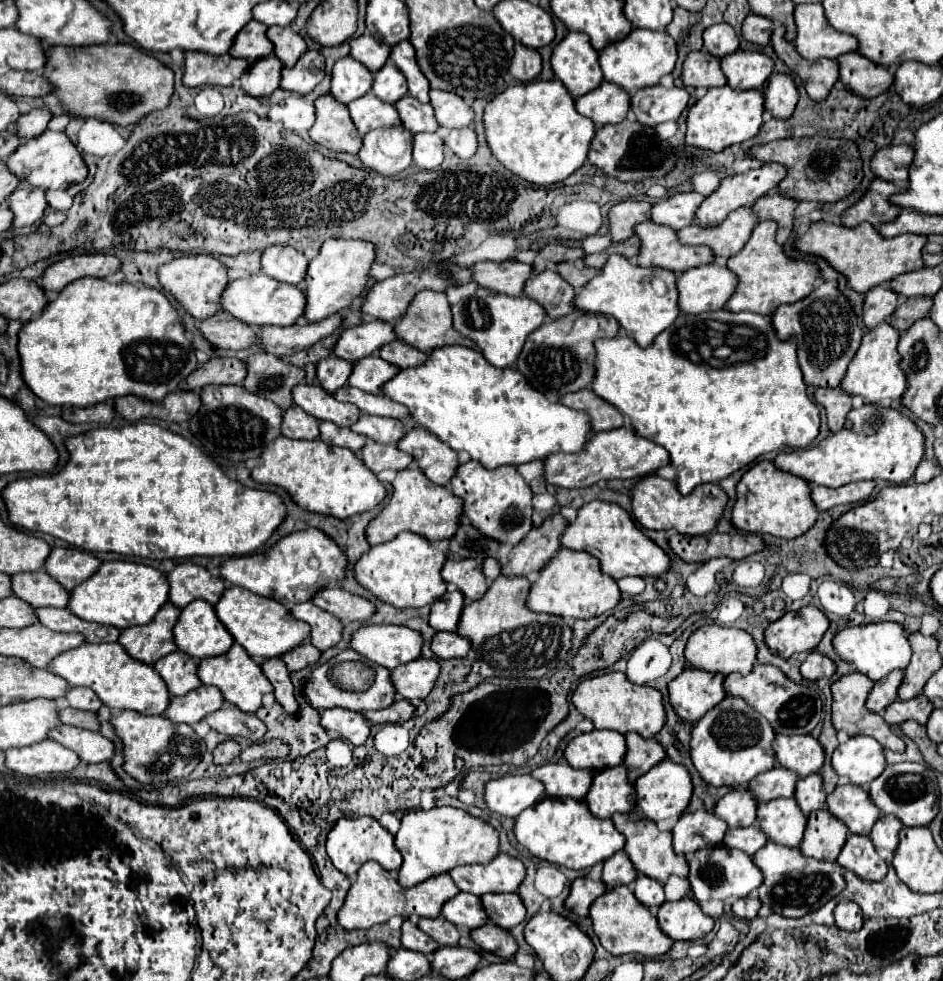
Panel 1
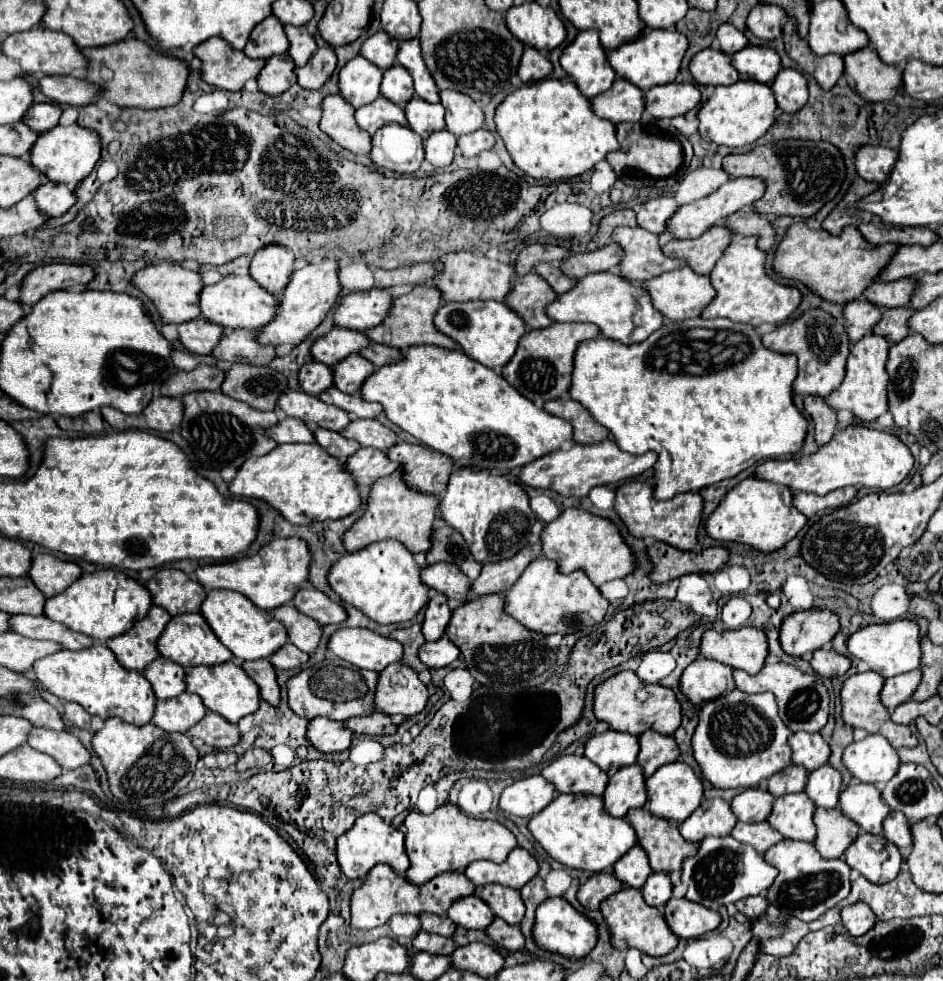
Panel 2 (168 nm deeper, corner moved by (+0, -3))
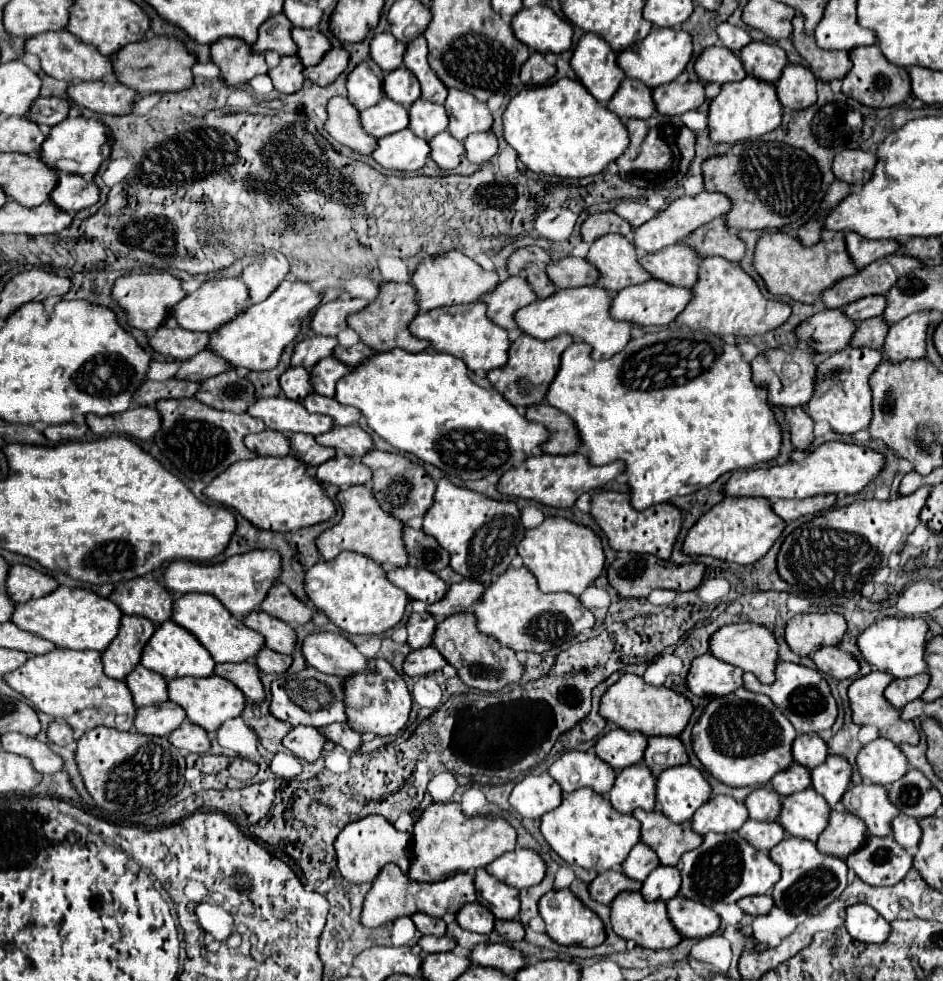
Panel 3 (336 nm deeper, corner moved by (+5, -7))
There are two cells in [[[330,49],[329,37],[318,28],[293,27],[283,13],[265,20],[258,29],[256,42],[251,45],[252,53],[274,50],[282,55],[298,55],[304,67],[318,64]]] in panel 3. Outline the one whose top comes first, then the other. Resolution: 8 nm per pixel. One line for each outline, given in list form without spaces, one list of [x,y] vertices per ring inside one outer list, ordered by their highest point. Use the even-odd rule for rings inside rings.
[[[279,13],[265,20],[258,29],[258,36],[254,45],[251,45],[252,53],[264,53],[266,50],[278,51],[282,55],[297,55],[298,47],[291,38],[293,24],[285,14]]]
[[[293,27],[291,38],[298,47],[297,55],[304,67],[315,66],[318,61],[331,49],[331,42],[327,35],[319,29]]]

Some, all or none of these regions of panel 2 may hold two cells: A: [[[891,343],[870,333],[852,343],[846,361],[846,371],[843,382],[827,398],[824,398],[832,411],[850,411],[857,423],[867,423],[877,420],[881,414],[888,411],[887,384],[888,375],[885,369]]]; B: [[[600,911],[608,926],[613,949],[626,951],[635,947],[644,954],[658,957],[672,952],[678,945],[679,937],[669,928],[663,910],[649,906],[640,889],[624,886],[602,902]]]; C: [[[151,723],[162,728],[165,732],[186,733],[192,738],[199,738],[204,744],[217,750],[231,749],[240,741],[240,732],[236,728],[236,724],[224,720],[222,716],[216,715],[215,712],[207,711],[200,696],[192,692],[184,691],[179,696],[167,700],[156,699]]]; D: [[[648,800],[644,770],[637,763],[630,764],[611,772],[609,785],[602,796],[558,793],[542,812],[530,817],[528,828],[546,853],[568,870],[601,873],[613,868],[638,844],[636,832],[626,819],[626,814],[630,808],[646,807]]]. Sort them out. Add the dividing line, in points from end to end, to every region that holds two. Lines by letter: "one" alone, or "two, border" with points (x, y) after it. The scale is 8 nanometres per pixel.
A: one
B: one
C: two, border (208, 711), (196, 722), (187, 733)
D: two, border (602, 795), (604, 807), (609, 813), (614, 817), (625, 817)

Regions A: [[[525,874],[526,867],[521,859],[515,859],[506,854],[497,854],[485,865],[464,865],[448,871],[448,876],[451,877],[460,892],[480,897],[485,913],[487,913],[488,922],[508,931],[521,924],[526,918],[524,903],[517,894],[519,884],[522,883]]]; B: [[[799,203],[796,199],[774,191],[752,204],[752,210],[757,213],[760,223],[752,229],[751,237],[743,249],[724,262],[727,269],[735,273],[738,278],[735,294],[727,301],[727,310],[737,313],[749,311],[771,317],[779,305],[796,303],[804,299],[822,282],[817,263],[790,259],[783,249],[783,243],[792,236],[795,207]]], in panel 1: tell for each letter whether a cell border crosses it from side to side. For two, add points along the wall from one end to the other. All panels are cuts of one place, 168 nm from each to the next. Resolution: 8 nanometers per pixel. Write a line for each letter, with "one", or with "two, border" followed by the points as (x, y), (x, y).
A: two, border (516, 892), (486, 893), (480, 897)
B: two, border (760, 220), (771, 219), (777, 224), (775, 239), (782, 244)

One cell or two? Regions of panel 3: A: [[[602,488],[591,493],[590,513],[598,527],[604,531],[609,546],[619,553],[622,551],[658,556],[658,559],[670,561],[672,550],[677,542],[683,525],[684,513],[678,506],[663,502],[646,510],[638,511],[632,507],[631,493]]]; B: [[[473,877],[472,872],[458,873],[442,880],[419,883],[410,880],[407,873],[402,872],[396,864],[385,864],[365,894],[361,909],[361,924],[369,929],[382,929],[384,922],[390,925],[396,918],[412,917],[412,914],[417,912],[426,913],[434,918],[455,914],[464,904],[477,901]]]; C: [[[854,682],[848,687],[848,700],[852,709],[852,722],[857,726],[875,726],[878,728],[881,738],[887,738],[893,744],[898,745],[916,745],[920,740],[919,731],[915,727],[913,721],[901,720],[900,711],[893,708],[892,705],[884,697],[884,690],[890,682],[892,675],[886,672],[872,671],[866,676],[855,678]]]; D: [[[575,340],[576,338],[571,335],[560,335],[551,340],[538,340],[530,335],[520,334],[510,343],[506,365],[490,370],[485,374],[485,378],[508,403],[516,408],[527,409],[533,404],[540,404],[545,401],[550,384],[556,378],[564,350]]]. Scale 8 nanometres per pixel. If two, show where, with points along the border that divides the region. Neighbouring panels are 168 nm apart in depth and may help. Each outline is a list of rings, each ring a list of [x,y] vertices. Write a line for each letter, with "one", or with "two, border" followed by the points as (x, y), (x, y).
A: one
B: one
C: one
D: one

